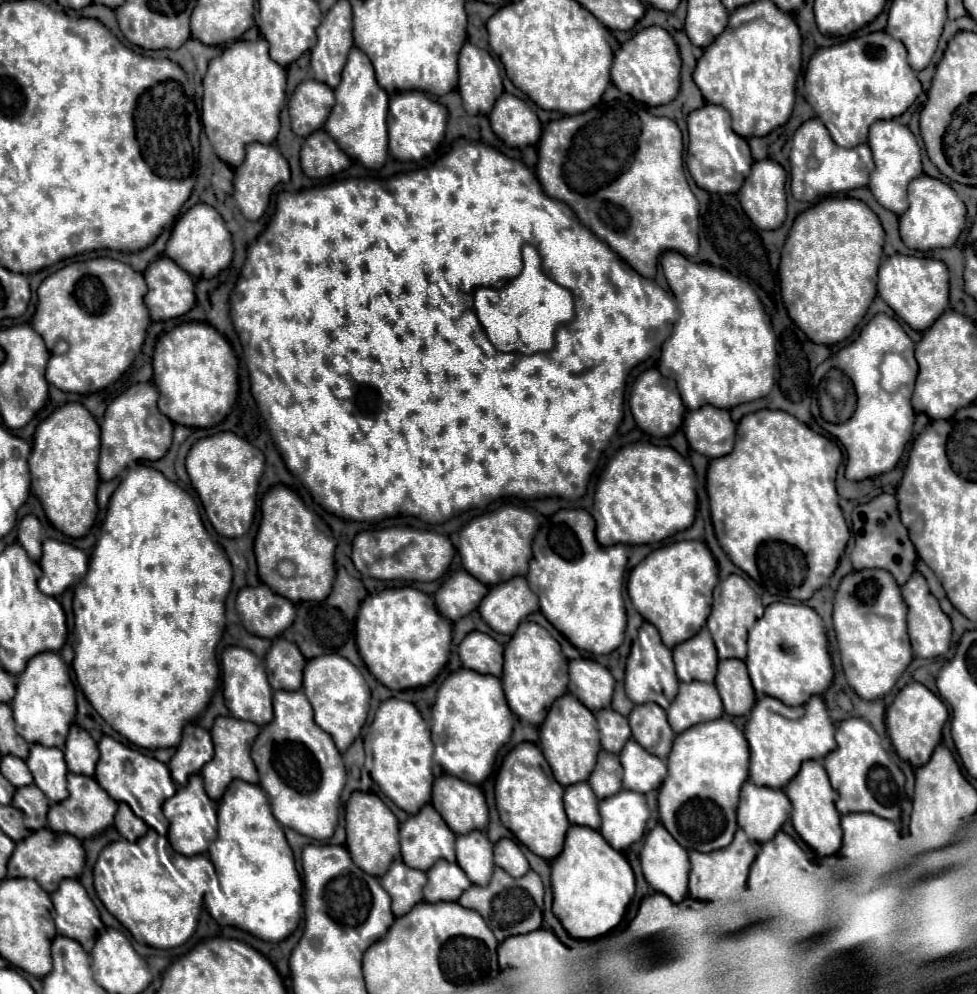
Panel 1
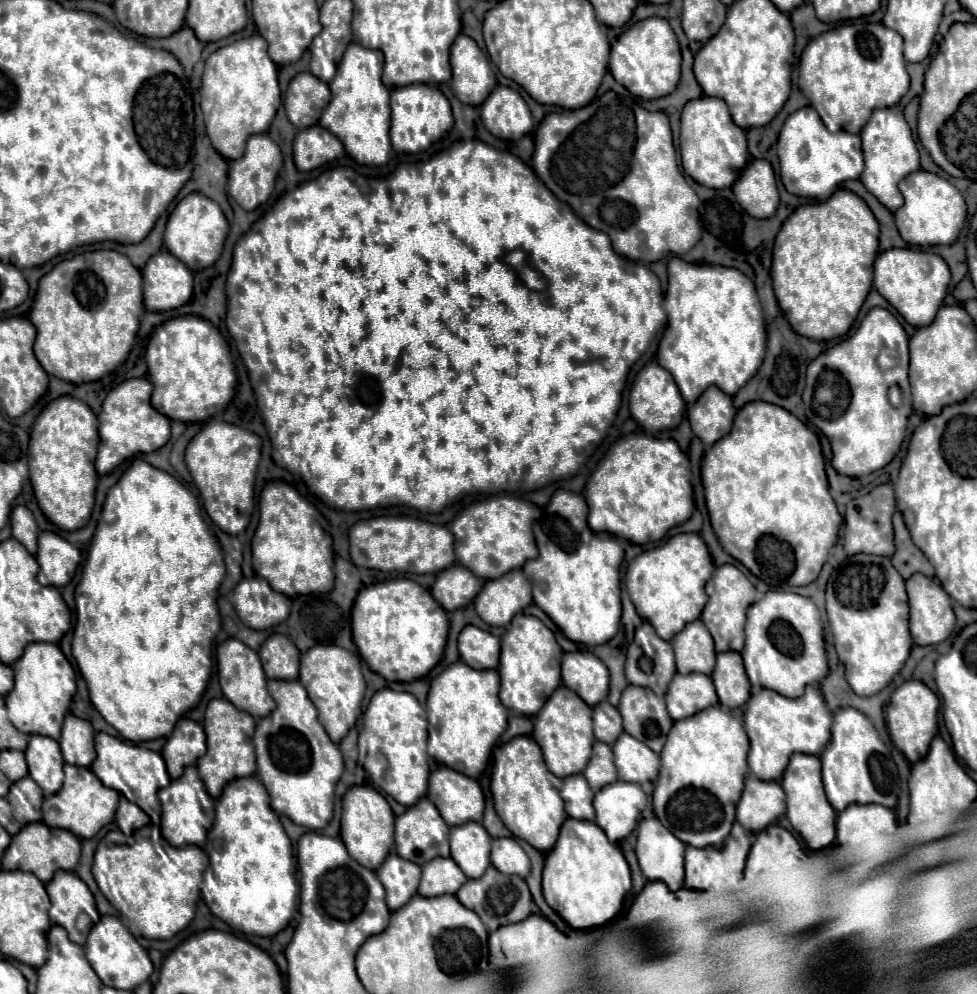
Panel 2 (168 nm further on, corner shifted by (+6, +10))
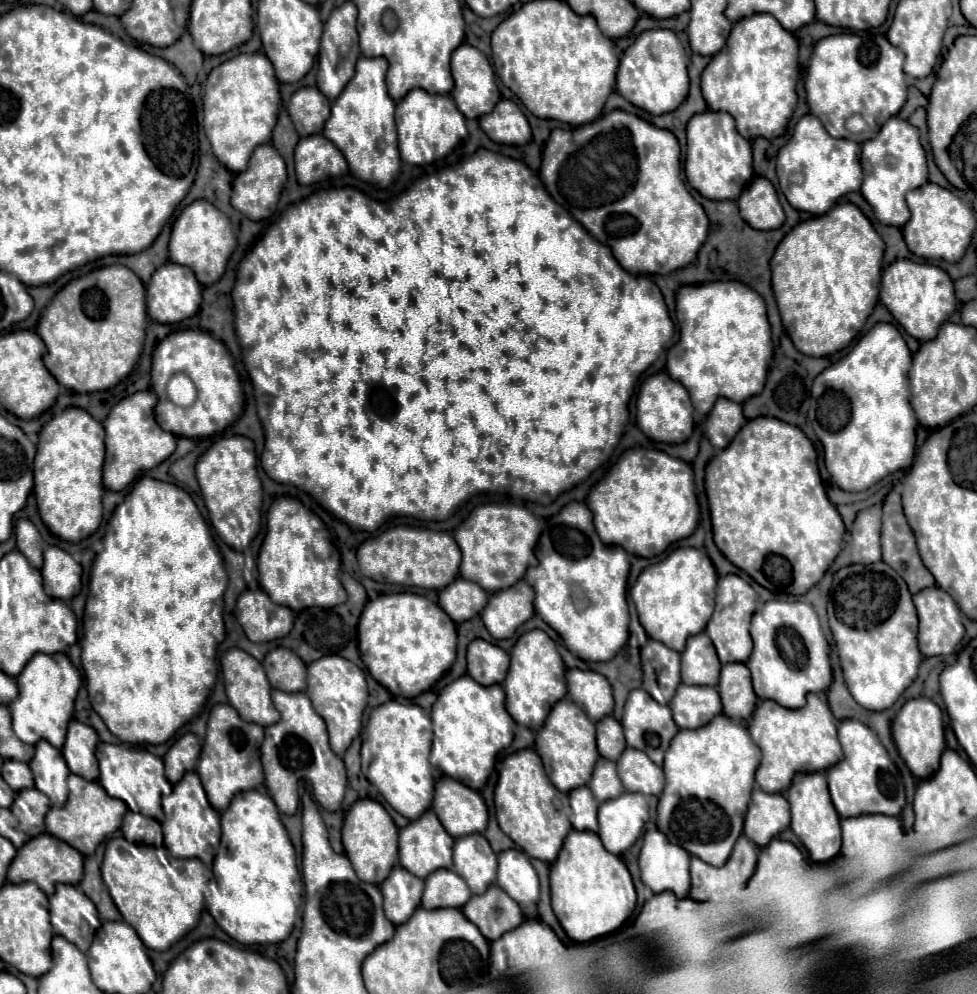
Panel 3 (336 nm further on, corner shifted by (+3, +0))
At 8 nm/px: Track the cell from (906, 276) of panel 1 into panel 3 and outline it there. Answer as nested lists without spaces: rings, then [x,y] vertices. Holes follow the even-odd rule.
[[[896,260],[882,272],[880,302],[890,310],[898,324],[920,342],[936,338],[940,324],[944,324],[956,310],[954,284],[950,276],[934,264],[912,260]]]

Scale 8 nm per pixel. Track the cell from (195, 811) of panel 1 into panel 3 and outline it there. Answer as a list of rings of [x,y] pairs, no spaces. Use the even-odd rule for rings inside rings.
[[[195,771],[186,773],[178,784],[172,785],[172,794],[162,800],[166,814],[166,820],[162,822],[164,848],[174,858],[198,858],[206,866],[212,867],[214,850],[220,842],[220,815],[208,802],[200,777]]]

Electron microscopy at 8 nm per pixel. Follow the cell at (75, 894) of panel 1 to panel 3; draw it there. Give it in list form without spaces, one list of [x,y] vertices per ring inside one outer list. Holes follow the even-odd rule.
[[[78,886],[56,888],[56,894],[50,896],[50,922],[54,935],[64,936],[82,952],[88,950],[96,928],[100,928],[92,900]]]

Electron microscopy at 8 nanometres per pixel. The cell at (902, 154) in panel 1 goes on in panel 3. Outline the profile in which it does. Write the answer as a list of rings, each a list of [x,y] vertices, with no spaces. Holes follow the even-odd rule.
[[[892,116],[880,130],[880,134],[872,140],[864,140],[862,144],[860,162],[864,168],[864,182],[862,182],[862,196],[874,208],[876,218],[886,226],[902,228],[908,218],[910,210],[906,206],[906,192],[920,188],[928,182],[928,164],[926,152],[920,144],[920,132],[906,120]]]

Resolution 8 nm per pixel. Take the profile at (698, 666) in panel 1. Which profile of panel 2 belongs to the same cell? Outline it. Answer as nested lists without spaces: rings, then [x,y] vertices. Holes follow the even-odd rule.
[[[701,620],[689,622],[673,640],[677,672],[713,672],[715,664],[715,646],[709,630]]]

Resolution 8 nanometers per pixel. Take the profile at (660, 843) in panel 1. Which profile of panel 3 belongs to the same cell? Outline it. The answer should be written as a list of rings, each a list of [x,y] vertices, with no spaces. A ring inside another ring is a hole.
[[[660,830],[644,834],[638,864],[642,882],[650,886],[654,894],[670,890],[678,898],[688,896],[690,854],[680,846],[672,846],[672,842],[668,842]]]

